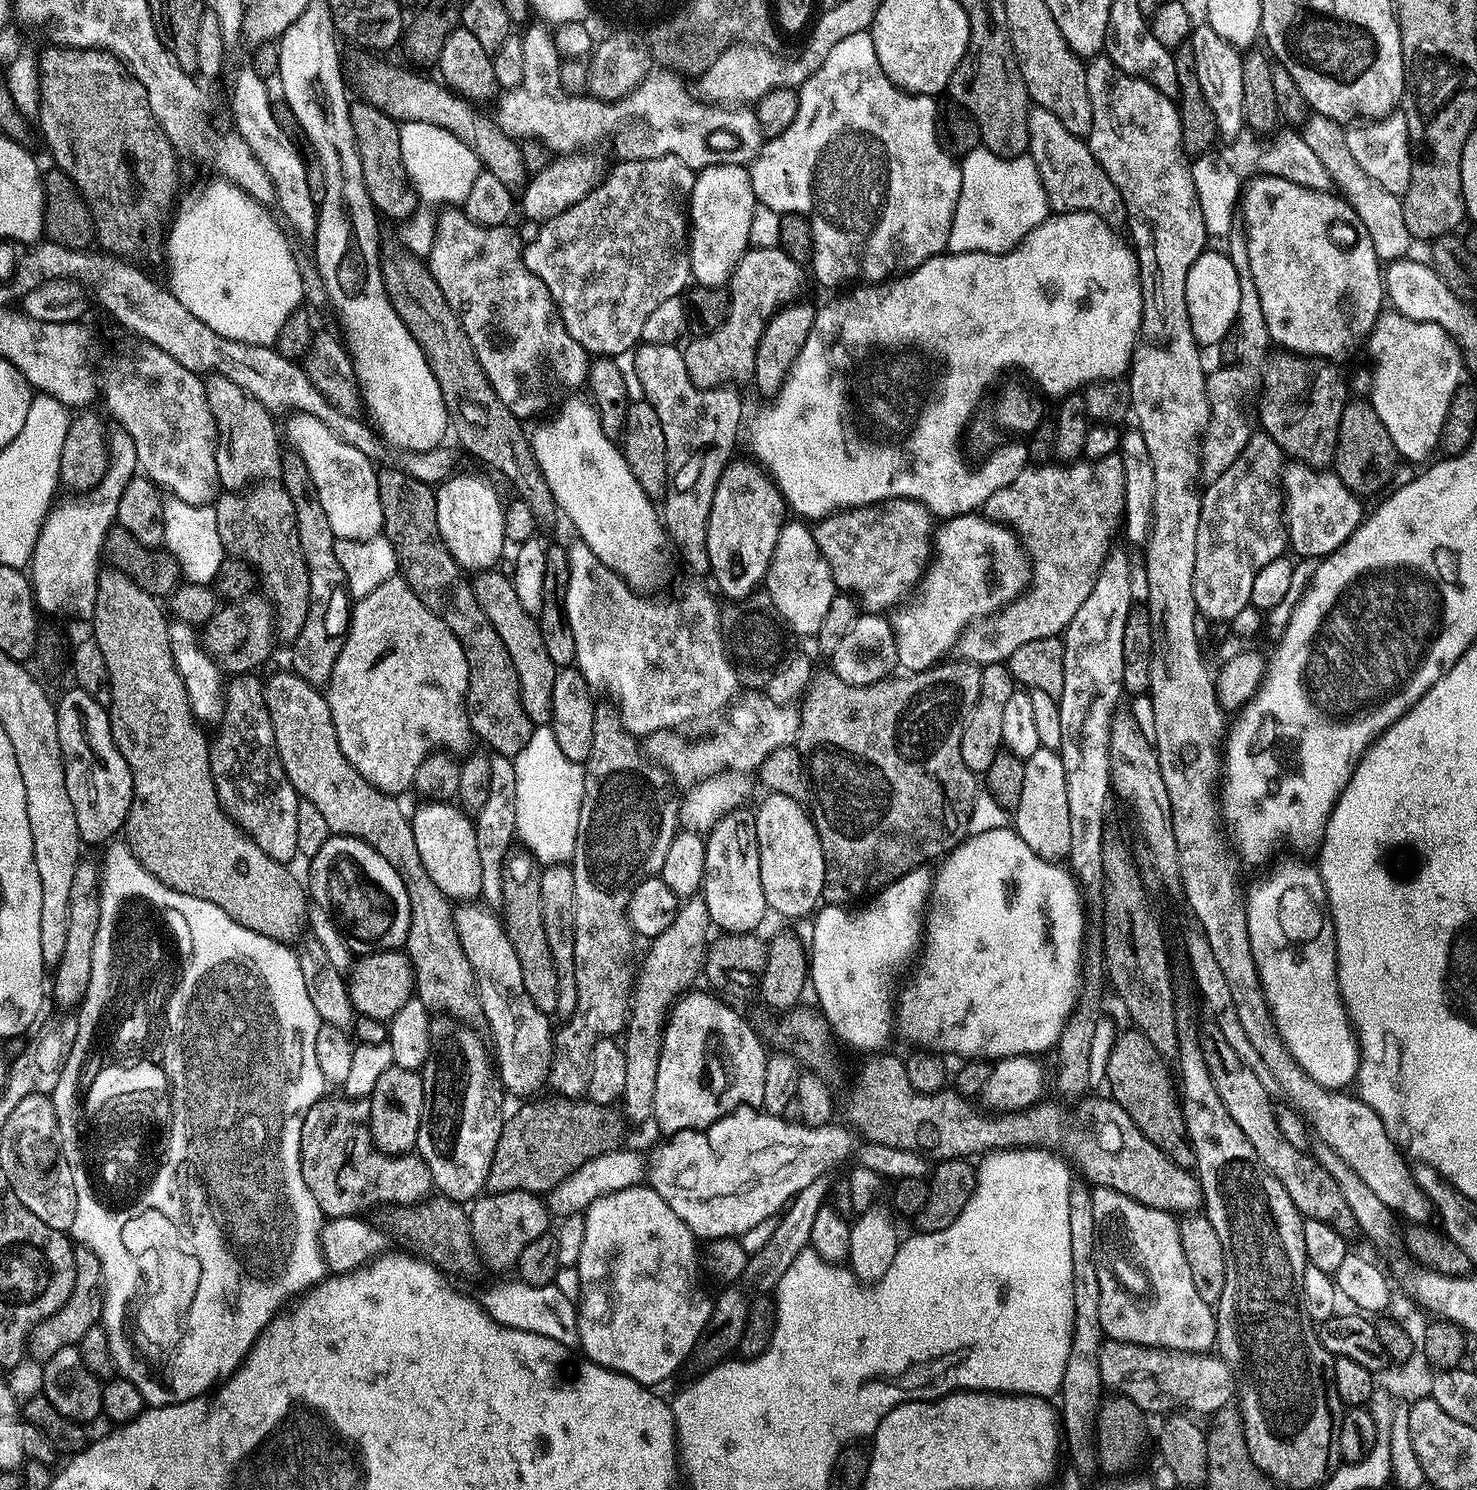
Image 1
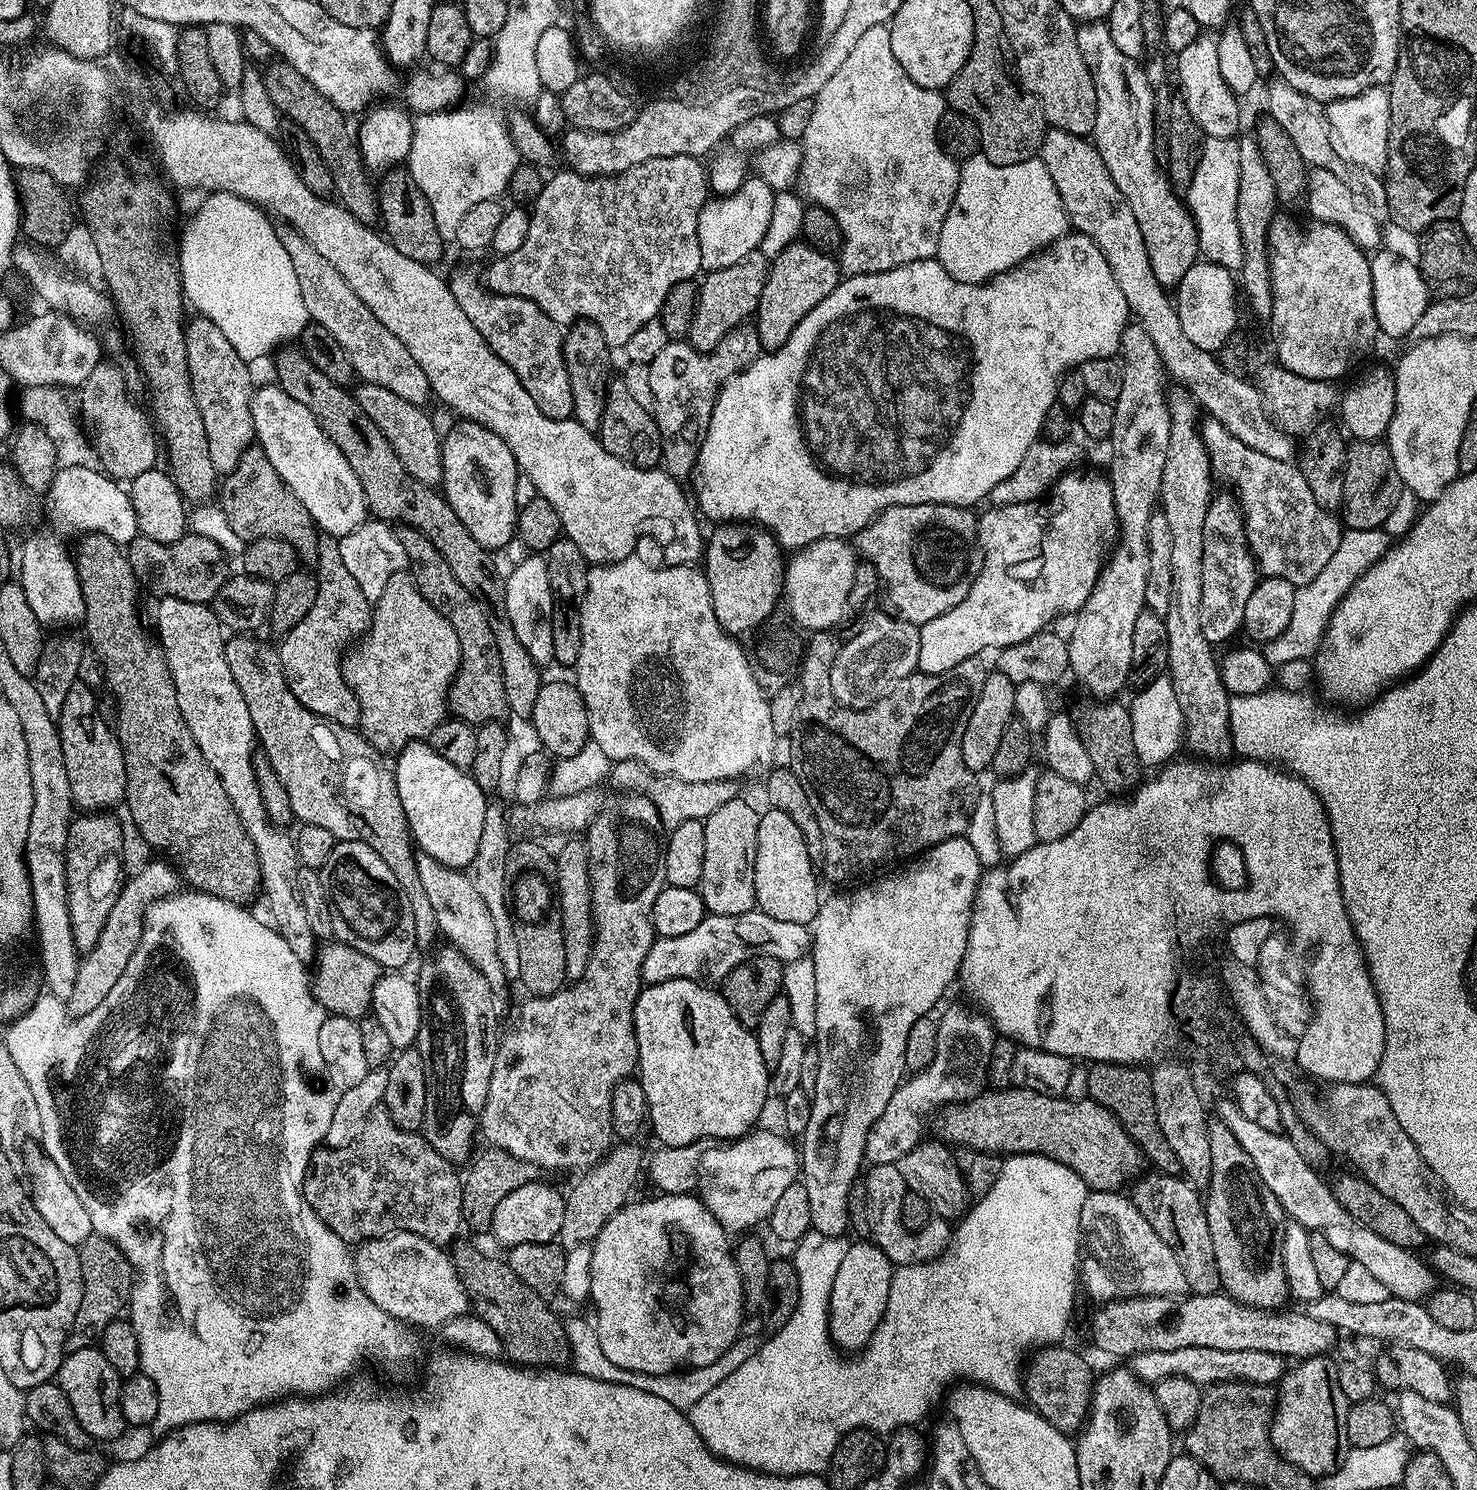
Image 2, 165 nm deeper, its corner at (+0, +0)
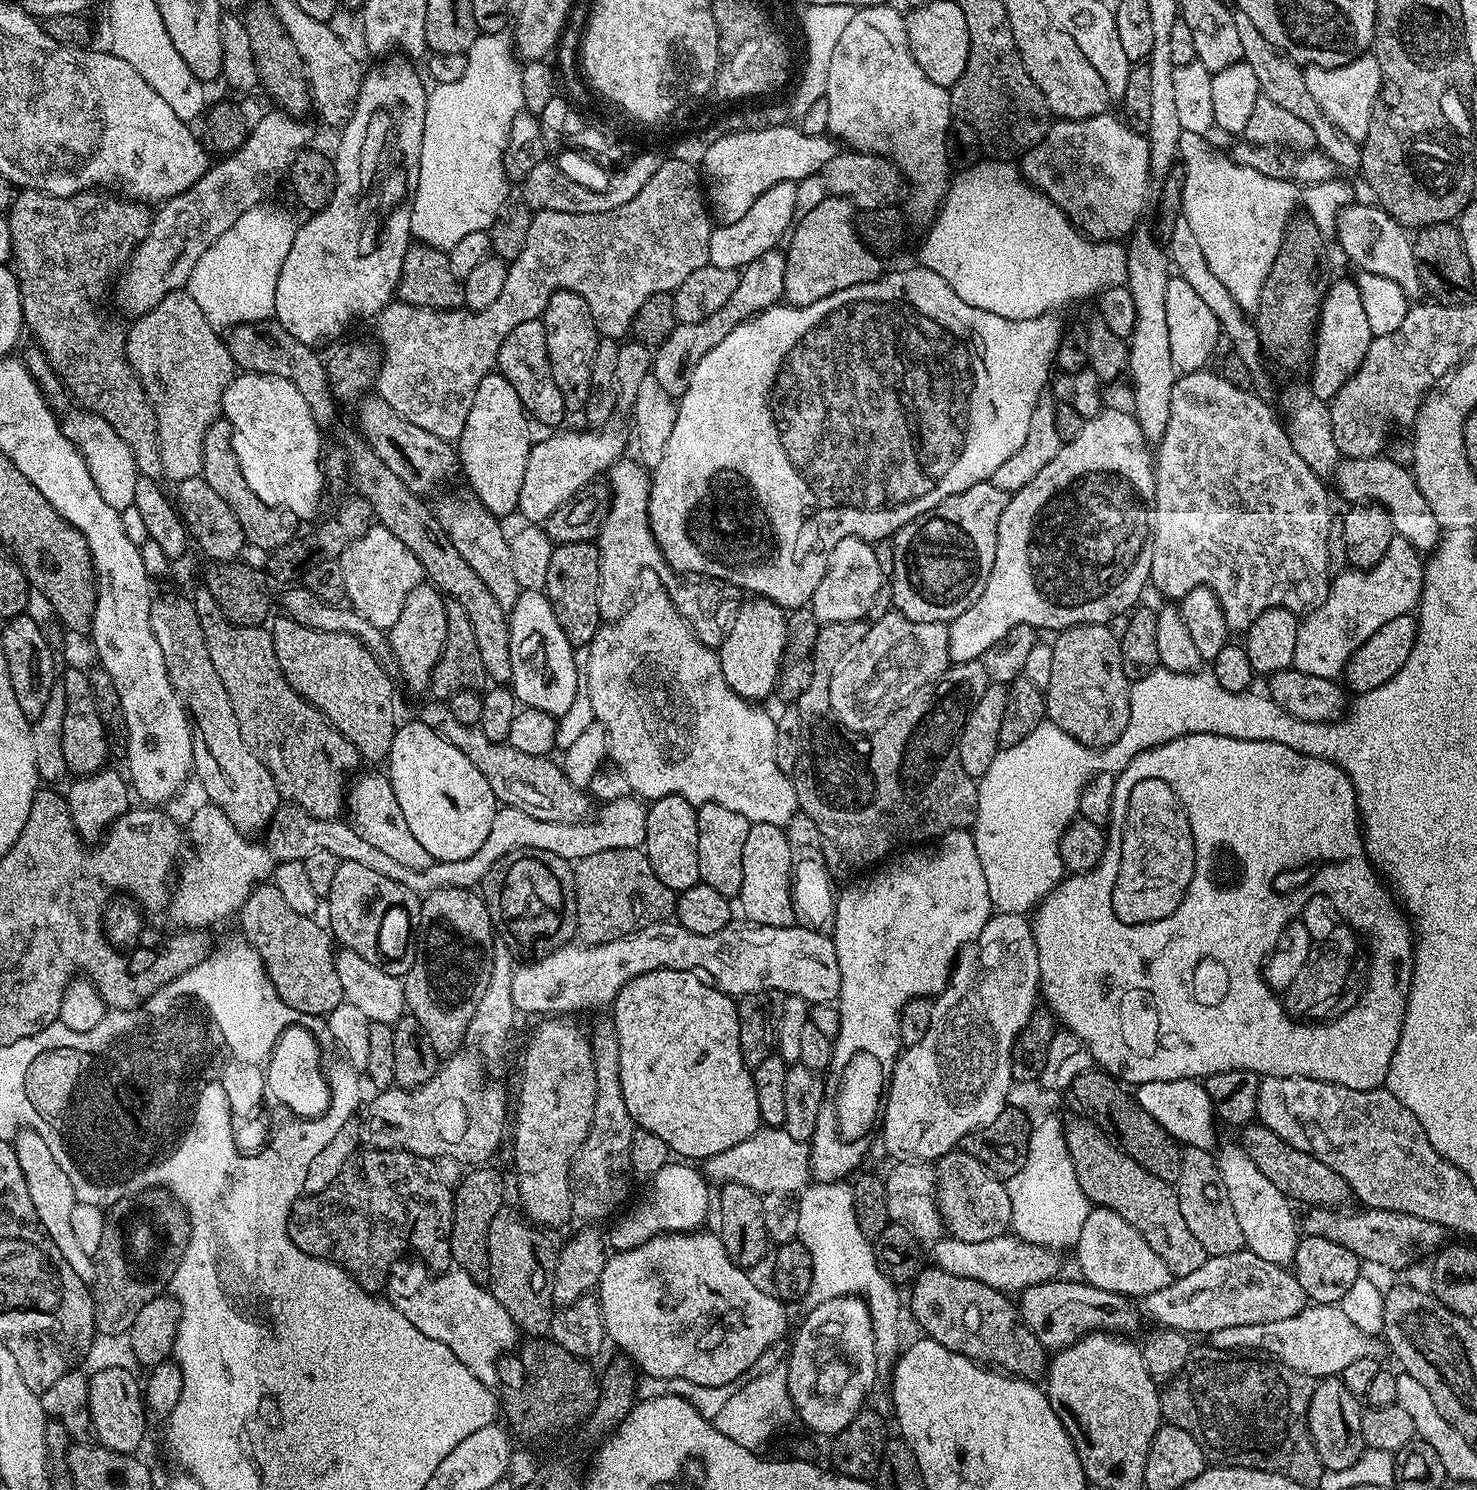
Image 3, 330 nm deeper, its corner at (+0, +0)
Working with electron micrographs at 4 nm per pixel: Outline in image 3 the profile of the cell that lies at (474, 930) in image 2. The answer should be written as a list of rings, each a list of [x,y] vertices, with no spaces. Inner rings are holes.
[[[383,771],[363,772],[355,777],[356,785],[353,788],[351,785],[346,792],[347,823],[352,825],[353,830],[369,846],[383,850],[401,866],[410,866],[410,870],[422,870],[433,864],[432,856],[426,854],[426,849],[418,843],[418,838],[414,838],[413,832],[410,831],[410,825],[402,815],[402,806],[398,806],[398,798],[394,798],[394,786],[388,781],[387,775]]]

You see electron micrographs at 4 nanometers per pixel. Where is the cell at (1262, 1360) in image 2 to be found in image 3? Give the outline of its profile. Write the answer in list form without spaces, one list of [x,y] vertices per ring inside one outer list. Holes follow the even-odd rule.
[[[1312,1304],[1305,1306],[1294,1318],[1282,1318],[1278,1322],[1258,1322],[1254,1326],[1226,1326],[1226,1330],[1207,1333],[1207,1343],[1218,1350],[1238,1352],[1251,1350],[1256,1354],[1271,1356],[1286,1366],[1313,1378],[1336,1378],[1358,1358],[1379,1357],[1382,1344],[1379,1339],[1367,1336],[1339,1306]]]

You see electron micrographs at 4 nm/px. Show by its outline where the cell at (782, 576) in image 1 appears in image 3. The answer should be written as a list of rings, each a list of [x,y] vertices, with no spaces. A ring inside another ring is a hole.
[[[847,536],[828,551],[826,559],[826,574],[822,574],[822,582],[818,582],[818,590],[812,595],[810,607],[813,614],[821,625],[843,626],[851,620],[863,621],[870,610],[870,602],[874,602],[874,594],[878,594],[880,585],[886,580],[873,545],[863,536]]]

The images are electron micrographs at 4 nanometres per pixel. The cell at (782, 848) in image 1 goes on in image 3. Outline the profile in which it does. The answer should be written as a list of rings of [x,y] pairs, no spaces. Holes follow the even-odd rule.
[[[770,822],[749,823],[746,846],[742,849],[742,890],[738,897],[738,908],[744,911],[743,919],[754,924],[790,928],[797,923],[792,903],[790,849],[783,827]]]

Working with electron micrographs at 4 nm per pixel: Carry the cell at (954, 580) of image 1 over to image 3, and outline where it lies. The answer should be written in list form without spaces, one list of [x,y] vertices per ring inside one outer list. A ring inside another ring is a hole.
[[[1105,407],[1094,418],[1084,421],[1082,432],[1078,438],[1069,444],[1061,443],[1058,454],[1054,454],[1054,459],[1041,470],[1022,490],[1011,493],[1008,497],[1006,510],[1002,510],[1002,518],[998,518],[998,542],[994,550],[994,570],[990,570],[990,578],[986,582],[986,590],[958,618],[948,624],[948,658],[952,664],[965,664],[971,660],[979,660],[1014,626],[1030,626],[1037,630],[1043,628],[1056,628],[1063,630],[1073,628],[1079,624],[1108,624],[1115,616],[1123,617],[1131,613],[1133,609],[1141,603],[1140,595],[1150,584],[1152,575],[1152,518],[1151,511],[1156,499],[1156,469],[1154,467],[1154,452],[1150,447],[1150,441],[1142,434],[1142,430],[1137,426],[1136,418],[1131,411],[1120,408]]]

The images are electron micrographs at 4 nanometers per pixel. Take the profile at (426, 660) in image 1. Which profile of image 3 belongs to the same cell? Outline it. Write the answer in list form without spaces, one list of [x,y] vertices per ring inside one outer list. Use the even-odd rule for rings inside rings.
[[[419,584],[406,598],[402,606],[402,614],[398,614],[398,622],[387,629],[387,637],[392,647],[394,668],[400,671],[404,684],[414,691],[420,692],[432,683],[432,671],[444,649],[446,642],[446,600],[431,584]]]

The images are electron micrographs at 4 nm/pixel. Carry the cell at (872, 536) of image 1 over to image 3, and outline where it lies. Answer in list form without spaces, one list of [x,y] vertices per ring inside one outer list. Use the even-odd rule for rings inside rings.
[[[981,482],[962,490],[956,496],[946,498],[937,508],[914,518],[891,537],[893,546],[892,607],[910,622],[934,622],[942,624],[958,618],[986,590],[990,570],[994,570],[994,550],[998,542],[998,518],[1006,510],[1009,493],[998,490],[991,482]]]

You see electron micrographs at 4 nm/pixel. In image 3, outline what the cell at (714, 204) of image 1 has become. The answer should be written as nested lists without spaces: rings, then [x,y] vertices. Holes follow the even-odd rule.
[[[791,180],[778,182],[778,186],[770,186],[770,190],[766,190],[766,194],[762,194],[762,198],[758,198],[758,202],[754,202],[754,206],[750,206],[750,210],[746,210],[746,214],[738,218],[738,222],[713,227],[710,234],[708,262],[714,266],[739,270],[754,262],[754,258],[777,247],[789,235],[797,217],[794,210],[796,185],[797,181]]]

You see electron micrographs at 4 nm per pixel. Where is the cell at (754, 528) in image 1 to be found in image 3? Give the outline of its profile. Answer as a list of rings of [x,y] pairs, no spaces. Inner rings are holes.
[[[748,598],[748,601],[736,612],[732,625],[726,631],[718,645],[718,655],[722,674],[730,686],[744,700],[764,702],[773,695],[776,679],[780,673],[780,659],[786,646],[788,617],[785,609],[778,607],[773,600]]]

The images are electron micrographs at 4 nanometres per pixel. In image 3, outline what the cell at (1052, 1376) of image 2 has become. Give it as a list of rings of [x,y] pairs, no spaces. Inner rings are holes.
[[[935,1266],[921,1267],[916,1279],[910,1285],[912,1291],[912,1316],[927,1339],[946,1346],[954,1354],[962,1354],[968,1360],[985,1366],[995,1366],[999,1371],[1018,1376],[1021,1380],[1039,1381],[1047,1373],[1050,1363],[1050,1352],[1038,1342],[1038,1338],[1020,1319],[1020,1310],[1012,1304],[1007,1295],[978,1282],[974,1278],[958,1278],[958,1274],[946,1274],[946,1270]]]

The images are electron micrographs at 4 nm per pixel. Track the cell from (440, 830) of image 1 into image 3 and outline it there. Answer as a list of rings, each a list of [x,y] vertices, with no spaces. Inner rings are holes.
[[[419,722],[401,723],[388,751],[386,775],[394,786],[394,798],[398,798],[398,806],[402,806],[402,815],[406,817],[410,831],[433,861],[462,862],[462,858],[470,858],[470,854],[475,854],[482,847],[482,842],[486,842],[486,834],[490,834],[490,822],[494,822],[498,811],[496,795],[474,763],[434,728]]]

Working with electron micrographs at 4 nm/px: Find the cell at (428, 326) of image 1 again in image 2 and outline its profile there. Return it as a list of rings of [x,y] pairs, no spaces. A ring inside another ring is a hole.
[[[269,63],[263,69],[262,79],[270,94],[270,102],[274,102],[281,117],[302,126],[302,130],[310,134],[310,142],[318,146],[318,154],[322,154],[322,162],[326,162],[332,175],[332,187],[338,196],[340,192],[339,199],[344,207],[350,214],[354,214],[354,218],[358,218],[358,222],[375,225],[381,219],[378,192],[375,185],[368,181],[370,172],[360,156],[360,147],[353,133],[348,133],[345,113],[339,112],[334,102],[322,98],[322,94],[318,94],[318,90],[314,90],[314,86],[310,86],[310,82],[306,82],[306,78],[302,78],[302,74],[298,74],[298,70],[294,70],[289,64]]]

